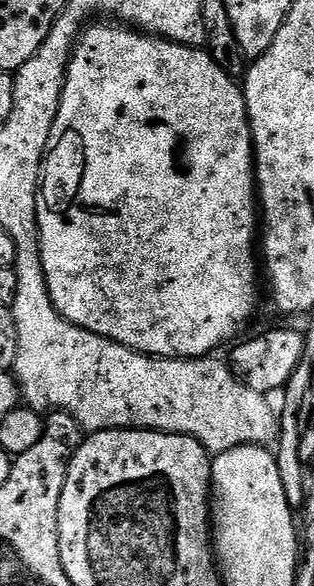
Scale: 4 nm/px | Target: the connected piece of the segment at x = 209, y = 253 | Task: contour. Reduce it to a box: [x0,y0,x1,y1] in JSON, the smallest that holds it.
[38,23,260,359]

